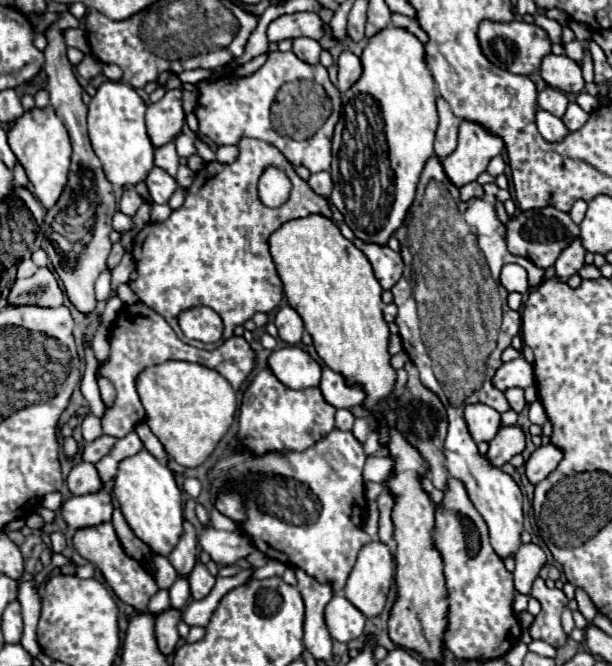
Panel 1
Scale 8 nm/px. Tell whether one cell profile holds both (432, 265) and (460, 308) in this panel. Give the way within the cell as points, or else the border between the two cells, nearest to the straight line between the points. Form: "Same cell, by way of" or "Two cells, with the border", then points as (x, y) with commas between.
Same cell, by way of (446, 288)

